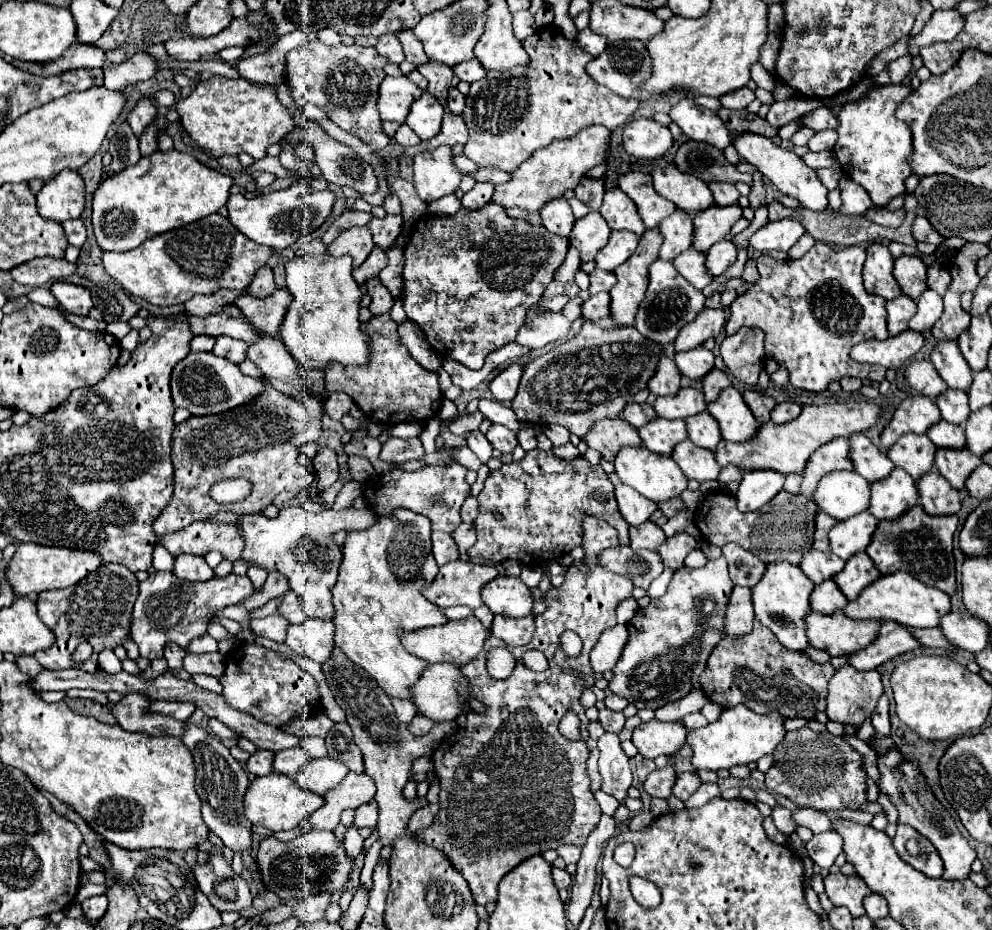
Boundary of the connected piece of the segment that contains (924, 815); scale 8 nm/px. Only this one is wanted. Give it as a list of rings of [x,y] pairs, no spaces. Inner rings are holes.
[[[888,751],[888,755],[878,757],[878,767],[880,767],[880,789],[884,793],[890,795],[892,803],[898,809],[898,823],[906,823],[910,827],[914,827],[918,833],[922,833],[940,853],[942,861],[944,861],[944,875],[942,879],[968,879],[970,877],[970,867],[976,859],[976,851],[968,845],[968,841],[962,837],[962,833],[958,831],[952,815],[940,805],[940,801],[932,795],[926,779],[920,775],[918,767],[912,765],[910,761],[906,761],[904,753],[900,751]],[[892,765],[900,765],[902,777],[896,779],[892,775]]]

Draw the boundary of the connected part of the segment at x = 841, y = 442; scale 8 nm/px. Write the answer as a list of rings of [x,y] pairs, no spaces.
[[[832,439],[832,443],[826,443],[824,447],[818,447],[814,451],[812,459],[808,459],[808,467],[802,473],[804,479],[800,485],[800,493],[810,497],[820,477],[836,469],[852,469],[852,463],[848,459],[848,439]]]

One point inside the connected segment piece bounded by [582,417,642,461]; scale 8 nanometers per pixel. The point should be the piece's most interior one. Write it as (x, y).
(609, 435)

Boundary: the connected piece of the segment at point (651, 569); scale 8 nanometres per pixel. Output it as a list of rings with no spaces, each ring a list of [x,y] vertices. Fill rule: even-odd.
[[[616,545],[616,547],[610,547],[610,549],[604,549],[598,553],[598,567],[606,569],[606,571],[612,571],[612,573],[618,573],[618,575],[624,575],[628,579],[632,579],[634,587],[642,587],[642,589],[648,589],[650,581],[656,579],[664,567],[662,567],[662,561],[658,557],[656,551],[632,551],[630,545]]]

